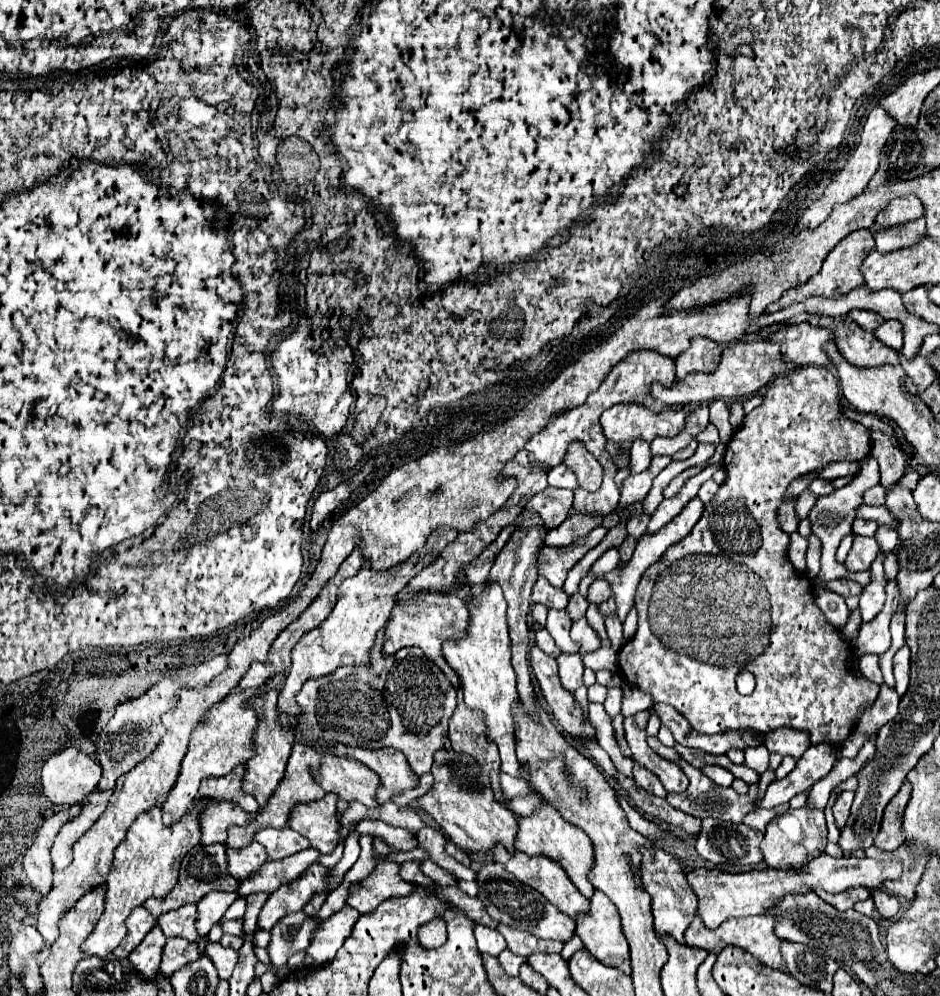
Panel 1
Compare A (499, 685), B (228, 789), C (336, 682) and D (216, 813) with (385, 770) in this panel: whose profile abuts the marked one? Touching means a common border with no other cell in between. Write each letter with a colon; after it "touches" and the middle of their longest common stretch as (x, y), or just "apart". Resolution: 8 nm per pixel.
A: apart
B: apart
C: touches (389, 747)
D: apart

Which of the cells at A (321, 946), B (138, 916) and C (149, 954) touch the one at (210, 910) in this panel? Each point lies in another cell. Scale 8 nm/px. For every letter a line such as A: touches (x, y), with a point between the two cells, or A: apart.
A: apart
B: apart
C: apart

